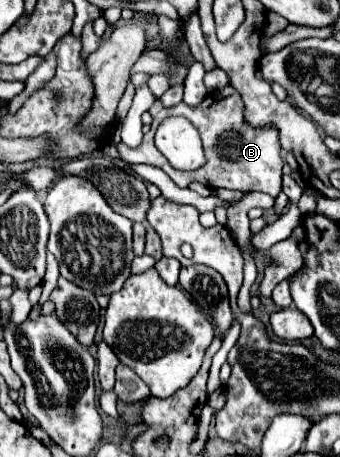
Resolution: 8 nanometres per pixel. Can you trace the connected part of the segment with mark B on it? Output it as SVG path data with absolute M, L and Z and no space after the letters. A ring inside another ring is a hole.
M227 85L219 91L209 93L201 105L191 107L185 103L177 103L173 107L165 107L159 99L155 99L155 103L149 109L153 123L151 123L151 131L143 137L143 143L135 149L127 147L127 145L117 145L119 149L119 157L125 163L137 165L137 163L145 163L145 165L153 165L163 169L179 187L189 187L193 181L199 181L203 185L207 185L209 189L235 189L235 191L261 191L261 193L269 193L271 197L277 197L281 193L283 187L283 157L281 157L281 149L279 149L279 139L275 129L267 127L267 129L251 129L245 121L243 121L243 103L239 93ZM171 115L185 115L189 117L189 121L193 121L193 125L199 129L199 135L203 139L205 145L205 153L207 153L207 165L203 165L203 169L197 171L177 171L171 167L171 163L163 157L163 153L155 147L153 143L153 135L159 127L159 123L165 117Z

